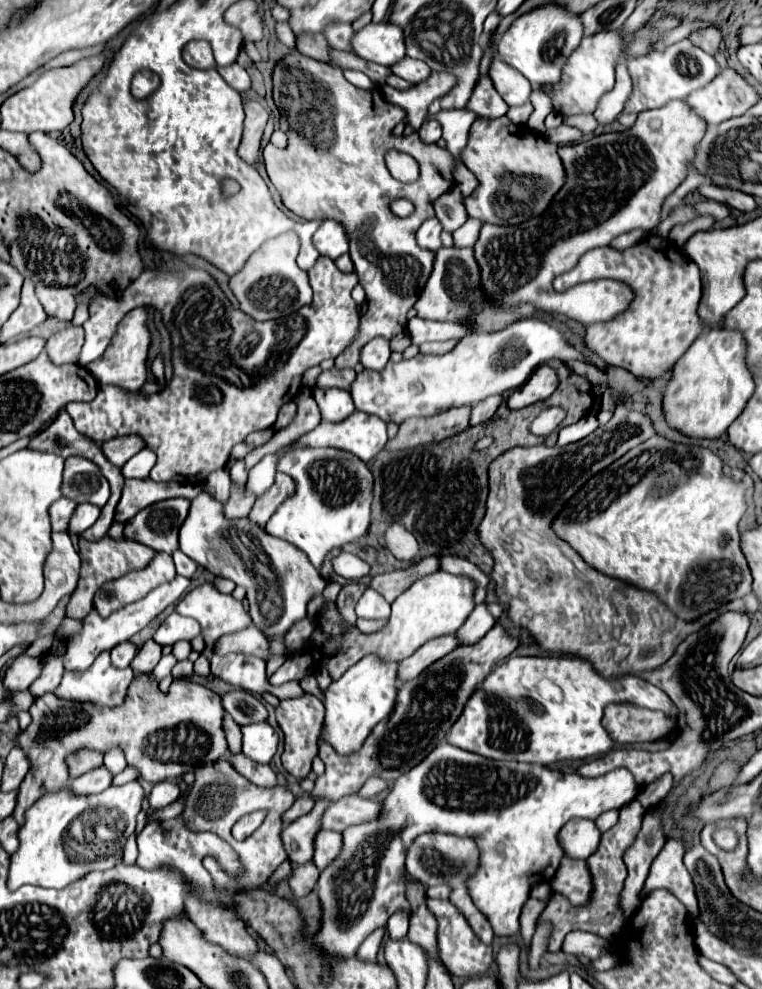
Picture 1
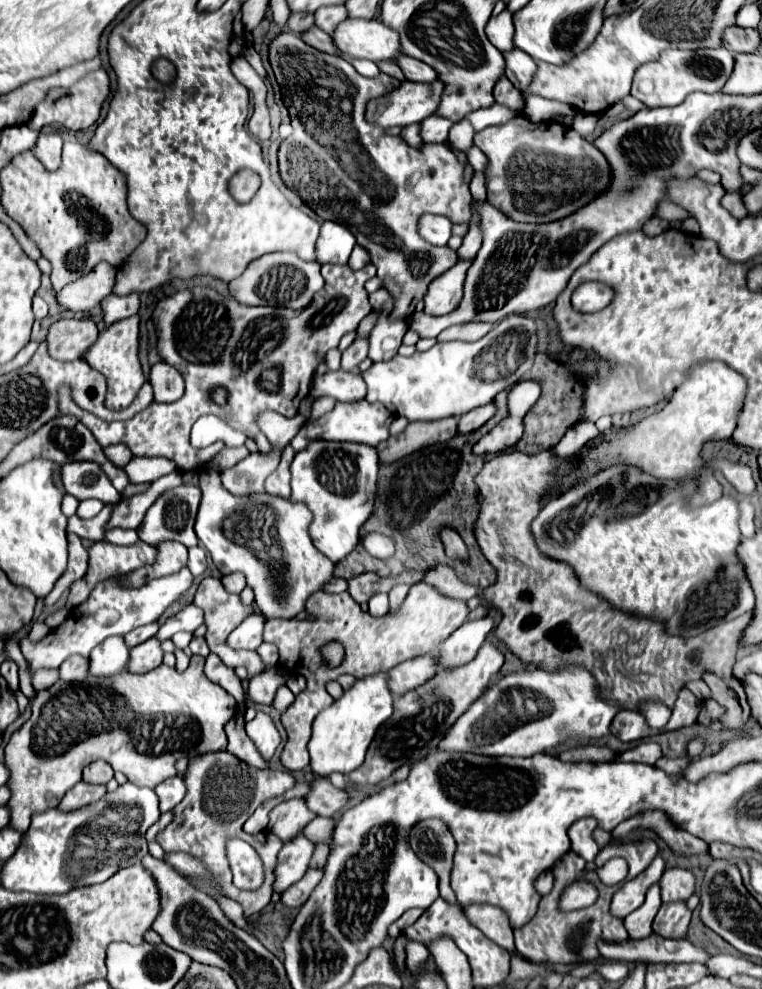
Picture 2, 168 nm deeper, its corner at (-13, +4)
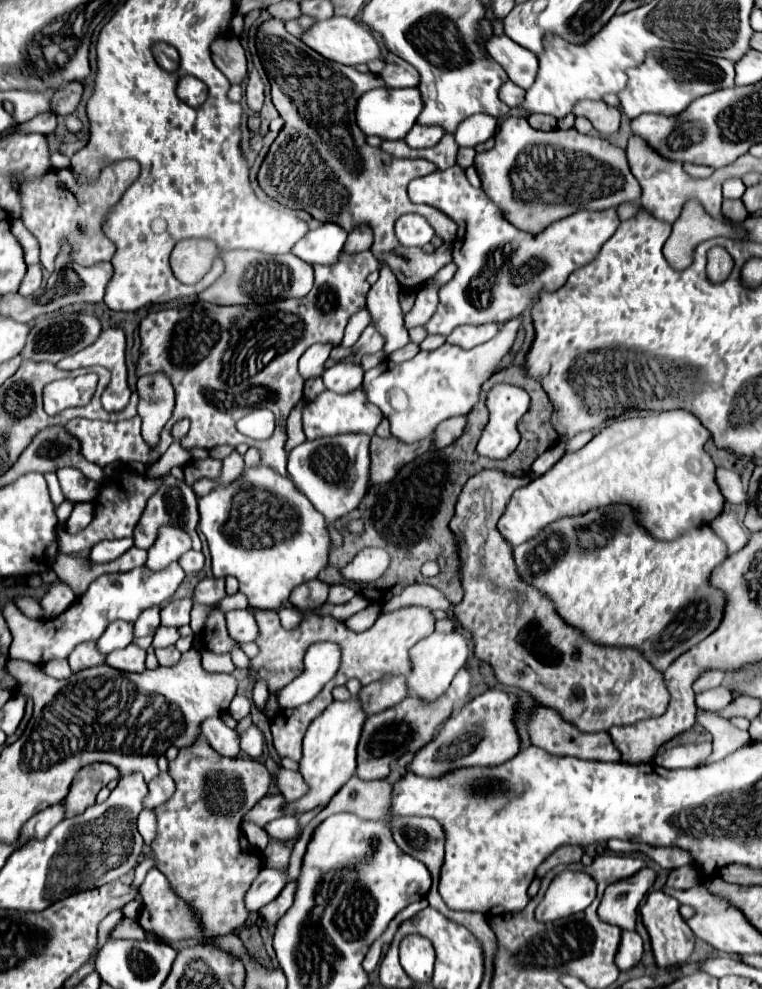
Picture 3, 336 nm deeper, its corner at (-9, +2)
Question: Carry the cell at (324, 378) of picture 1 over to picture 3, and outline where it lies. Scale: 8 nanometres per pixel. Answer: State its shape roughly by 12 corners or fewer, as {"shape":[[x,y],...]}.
{"shape":[[372,325],[352,345],[354,355],[378,353],[384,339]]}

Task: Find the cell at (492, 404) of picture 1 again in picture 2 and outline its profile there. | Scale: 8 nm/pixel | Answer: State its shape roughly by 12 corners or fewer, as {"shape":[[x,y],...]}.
{"shape":[[494,403],[460,415],[458,433],[480,429],[492,415]]}

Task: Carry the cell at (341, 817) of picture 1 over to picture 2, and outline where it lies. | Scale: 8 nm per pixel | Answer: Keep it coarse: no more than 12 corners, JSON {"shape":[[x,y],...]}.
{"shape":[[314,777],[304,801],[330,817],[346,803],[346,791],[328,777]]}

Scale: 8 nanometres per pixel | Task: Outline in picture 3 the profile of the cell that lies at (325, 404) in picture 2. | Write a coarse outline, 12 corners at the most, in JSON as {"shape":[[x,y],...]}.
{"shape":[[320,377],[308,379],[304,397],[314,401],[326,387]]}

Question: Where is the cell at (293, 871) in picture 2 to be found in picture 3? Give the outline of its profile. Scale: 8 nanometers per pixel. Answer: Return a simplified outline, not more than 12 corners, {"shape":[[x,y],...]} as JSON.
{"shape":[[264,867],[246,893],[246,907],[260,911],[288,883],[288,871]]}

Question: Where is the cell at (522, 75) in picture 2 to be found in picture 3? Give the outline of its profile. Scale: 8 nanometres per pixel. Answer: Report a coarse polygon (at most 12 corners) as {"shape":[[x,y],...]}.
{"shape":[[506,35],[490,37],[486,51],[512,83],[532,85],[538,71],[534,53]]}

